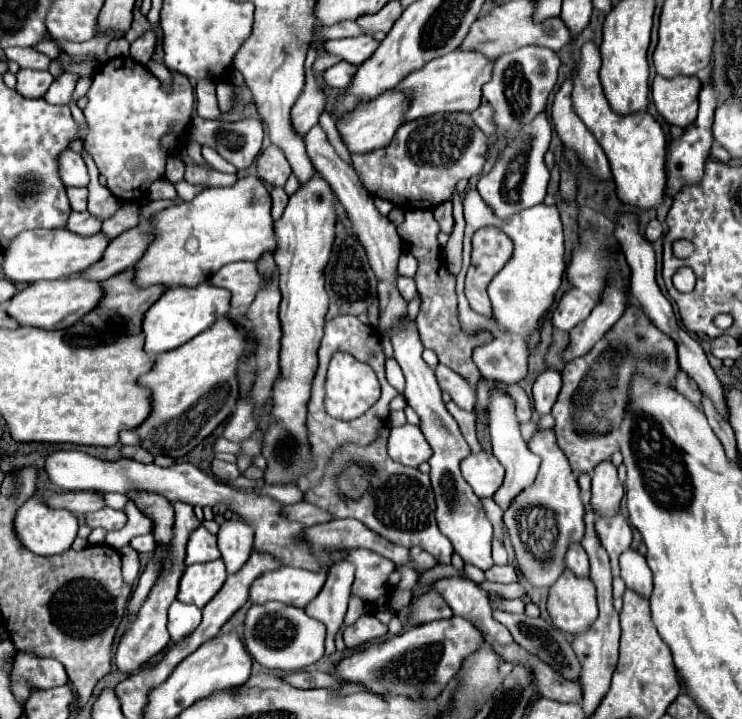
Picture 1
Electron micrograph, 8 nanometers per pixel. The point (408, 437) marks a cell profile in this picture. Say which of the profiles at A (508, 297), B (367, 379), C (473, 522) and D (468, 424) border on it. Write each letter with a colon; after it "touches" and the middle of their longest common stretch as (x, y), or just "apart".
A: apart
B: apart
C: touches (427, 442)
D: apart

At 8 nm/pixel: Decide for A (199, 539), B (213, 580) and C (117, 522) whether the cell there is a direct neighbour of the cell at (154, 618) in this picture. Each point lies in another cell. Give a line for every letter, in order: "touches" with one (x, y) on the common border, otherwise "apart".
A: touches (186, 544)
B: touches (178, 582)
C: apart

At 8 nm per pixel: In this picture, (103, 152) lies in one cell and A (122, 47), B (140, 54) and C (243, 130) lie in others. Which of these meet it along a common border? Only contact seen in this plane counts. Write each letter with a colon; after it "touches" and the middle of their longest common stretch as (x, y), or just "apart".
A: touches (119, 57)
B: touches (137, 61)
C: touches (190, 122)

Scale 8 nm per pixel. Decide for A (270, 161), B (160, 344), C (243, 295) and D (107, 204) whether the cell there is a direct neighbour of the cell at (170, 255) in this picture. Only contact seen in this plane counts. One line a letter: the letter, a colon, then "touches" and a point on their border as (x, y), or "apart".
A: touches (263, 181)
B: touches (186, 286)
C: touches (231, 263)
D: apart

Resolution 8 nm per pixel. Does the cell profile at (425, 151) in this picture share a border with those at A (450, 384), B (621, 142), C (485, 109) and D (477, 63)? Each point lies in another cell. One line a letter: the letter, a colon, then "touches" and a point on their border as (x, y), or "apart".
A: apart
B: apart
C: touches (479, 127)
D: touches (437, 114)

